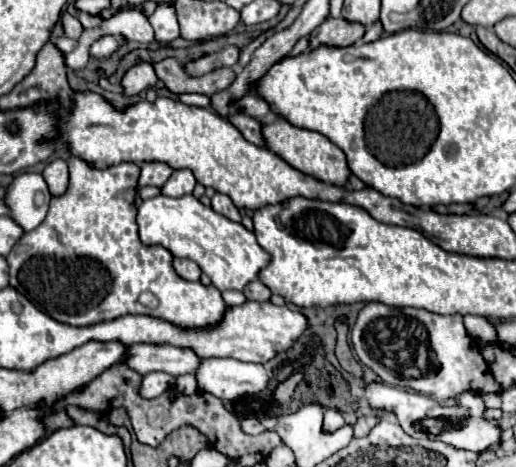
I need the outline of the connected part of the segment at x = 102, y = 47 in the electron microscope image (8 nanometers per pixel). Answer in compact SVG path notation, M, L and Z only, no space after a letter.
M106 34L106 36L100 36L92 46L90 46L90 56L94 60L106 60L110 58L118 46L126 44L126 38L124 36L112 36L112 34Z

